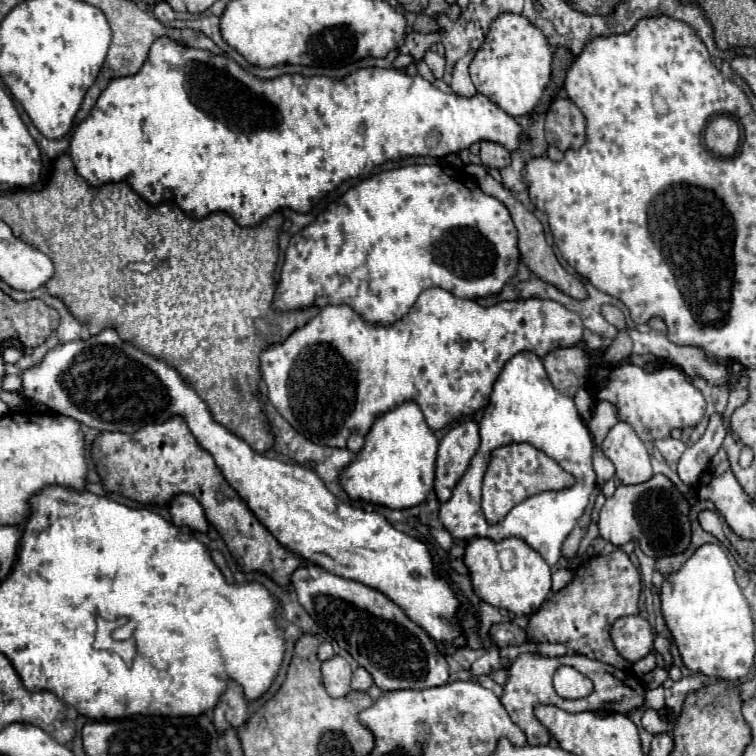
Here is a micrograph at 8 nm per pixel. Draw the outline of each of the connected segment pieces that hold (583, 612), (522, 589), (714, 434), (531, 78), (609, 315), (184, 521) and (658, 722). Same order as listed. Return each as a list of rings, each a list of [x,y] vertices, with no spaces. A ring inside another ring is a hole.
[[[616,549],[608,557],[592,557],[576,569],[574,579],[564,589],[554,593],[548,603],[542,605],[540,635],[534,631],[534,641],[562,643],[572,653],[604,661],[616,669],[626,669],[628,661],[612,645],[610,629],[618,617],[638,613],[640,589],[640,573],[622,549]]]
[[[476,537],[466,545],[464,563],[470,571],[472,585],[482,599],[494,607],[508,609],[516,615],[536,613],[552,589],[552,579],[550,579],[552,573],[546,561],[534,549],[530,549],[522,539],[516,537],[504,539],[500,543]],[[504,555],[508,557],[508,561],[504,559]]]
[[[720,413],[710,415],[710,423],[708,423],[708,429],[702,435],[702,439],[696,441],[694,445],[690,445],[678,461],[678,475],[684,483],[688,483],[688,485],[698,483],[698,479],[702,477],[710,459],[716,455],[716,451],[720,449],[720,445],[724,441],[724,429],[726,429],[724,417]]]
[[[504,13],[492,23],[484,45],[470,63],[470,75],[478,93],[486,95],[508,115],[520,117],[528,115],[538,105],[542,91],[550,81],[550,63],[552,51],[542,31],[522,15]]]
[[[612,305],[602,307],[602,309],[606,309],[606,311],[604,311],[604,317],[606,317],[612,325],[616,325],[620,333],[624,333],[624,329],[626,329],[626,327],[624,327],[624,315],[622,315],[622,311],[620,311],[620,309],[616,309],[616,307],[612,307]]]
[[[180,493],[170,501],[170,517],[176,527],[190,527],[196,531],[208,531],[208,521],[202,505],[188,493]]]
[[[644,709],[642,727],[644,727],[650,735],[658,735],[658,733],[666,733],[666,731],[668,731],[668,725],[658,717],[658,713],[656,713],[654,709]]]

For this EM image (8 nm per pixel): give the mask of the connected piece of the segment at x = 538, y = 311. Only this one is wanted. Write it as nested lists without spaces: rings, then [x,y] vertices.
[[[426,289],[420,293],[410,313],[388,329],[368,325],[348,305],[326,305],[308,325],[296,329],[284,343],[266,349],[260,357],[260,369],[270,403],[298,433],[304,433],[314,443],[346,447],[346,439],[352,431],[366,435],[378,415],[404,401],[414,401],[420,407],[432,431],[464,415],[474,415],[488,405],[492,385],[502,365],[512,355],[534,351],[544,359],[552,349],[576,345],[580,339],[580,317],[552,299],[528,297],[482,307],[472,299],[454,297],[446,289]]]

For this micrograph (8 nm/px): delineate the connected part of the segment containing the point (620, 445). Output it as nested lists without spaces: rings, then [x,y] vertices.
[[[618,421],[606,435],[602,449],[606,457],[614,463],[616,477],[622,483],[636,485],[652,477],[652,465],[646,445],[628,423]]]

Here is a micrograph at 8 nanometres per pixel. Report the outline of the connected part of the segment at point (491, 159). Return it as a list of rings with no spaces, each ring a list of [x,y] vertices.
[[[482,141],[480,143],[480,159],[484,167],[494,167],[494,169],[504,169],[510,165],[510,151],[492,141]]]

